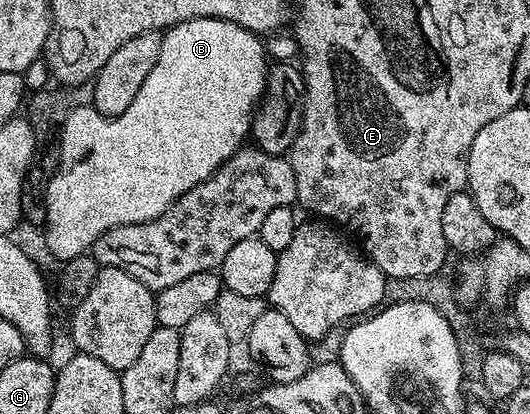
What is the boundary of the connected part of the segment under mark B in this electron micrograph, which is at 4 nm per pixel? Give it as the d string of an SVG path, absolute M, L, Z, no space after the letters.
M195 18L168 29L161 37L159 62L123 114L104 116L86 106L76 108L61 125L57 171L43 189L46 250L57 262L84 256L107 230L159 218L187 190L211 178L246 143L254 111L265 95L266 75L262 37L235 22Z

